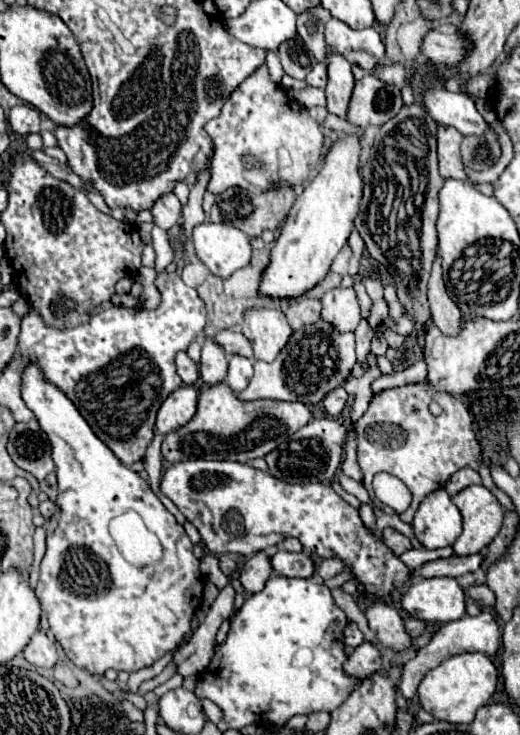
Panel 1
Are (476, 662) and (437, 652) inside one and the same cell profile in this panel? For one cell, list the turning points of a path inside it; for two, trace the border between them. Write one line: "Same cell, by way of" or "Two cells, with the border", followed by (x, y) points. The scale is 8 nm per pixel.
Two cells, with the border (416, 699), (418, 685), (424, 678), (424, 675), (430, 669), (440, 665), (444, 659), (465, 652), (482, 652), (490, 656)

